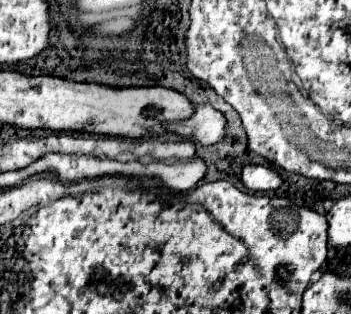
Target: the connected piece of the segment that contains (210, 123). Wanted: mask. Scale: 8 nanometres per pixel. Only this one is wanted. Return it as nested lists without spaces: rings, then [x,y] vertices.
[[[196,105],[192,117],[174,123],[174,133],[198,141],[202,145],[214,145],[224,137],[226,119],[220,111],[216,111],[212,105]]]

